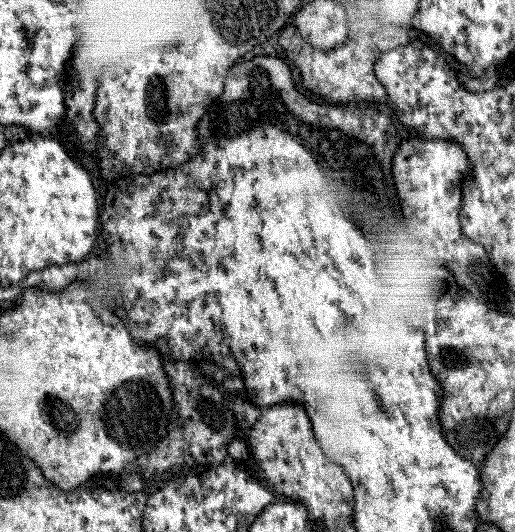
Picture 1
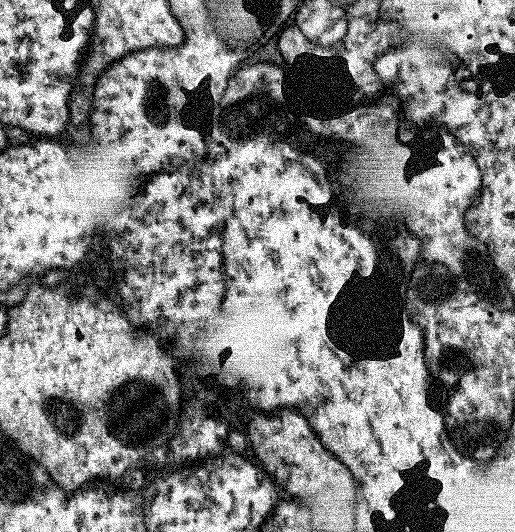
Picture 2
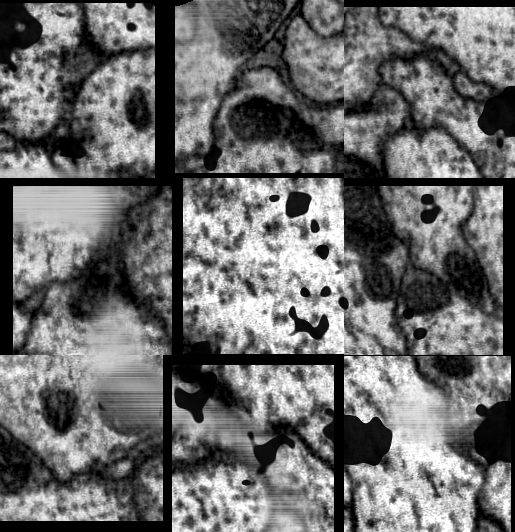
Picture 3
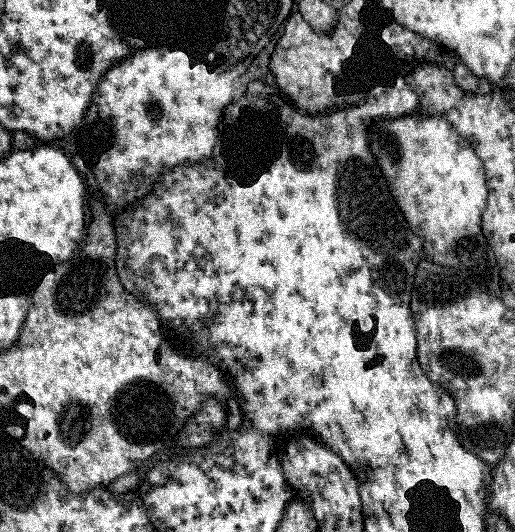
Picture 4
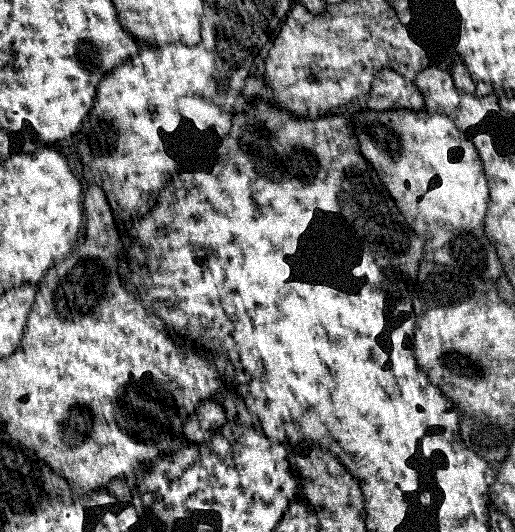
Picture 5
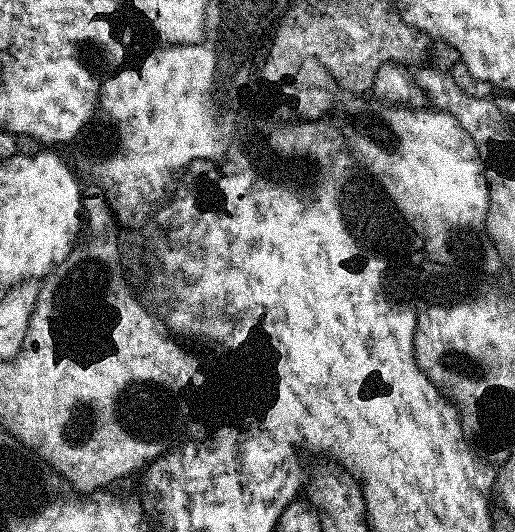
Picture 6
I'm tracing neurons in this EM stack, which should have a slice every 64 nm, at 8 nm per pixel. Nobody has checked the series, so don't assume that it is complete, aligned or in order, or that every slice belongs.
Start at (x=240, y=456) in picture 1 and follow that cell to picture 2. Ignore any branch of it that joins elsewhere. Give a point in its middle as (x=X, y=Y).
(x=237, y=439)

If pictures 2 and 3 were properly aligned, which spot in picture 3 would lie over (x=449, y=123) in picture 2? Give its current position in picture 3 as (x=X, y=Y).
(x=448, y=130)

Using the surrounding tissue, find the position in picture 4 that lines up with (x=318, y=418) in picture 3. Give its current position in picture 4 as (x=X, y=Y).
(x=328, y=408)

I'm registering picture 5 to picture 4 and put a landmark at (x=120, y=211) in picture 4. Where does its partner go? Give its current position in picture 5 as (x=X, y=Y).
(x=120, y=211)

